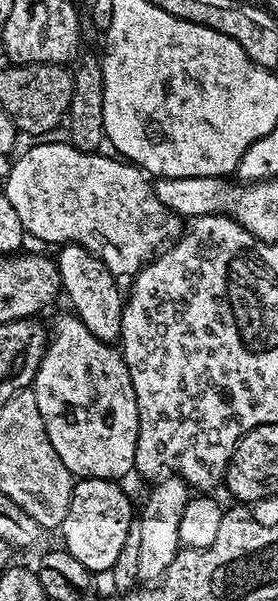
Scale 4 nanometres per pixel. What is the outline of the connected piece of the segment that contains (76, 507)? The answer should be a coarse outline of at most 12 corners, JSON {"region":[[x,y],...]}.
{"region":[[80,478],[63,549],[111,571],[134,516],[119,481]]}

